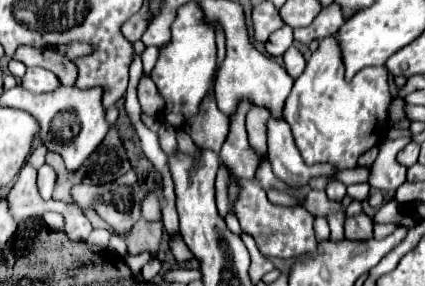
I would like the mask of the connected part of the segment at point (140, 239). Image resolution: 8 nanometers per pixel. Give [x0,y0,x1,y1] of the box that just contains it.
[128,222,162,258]

